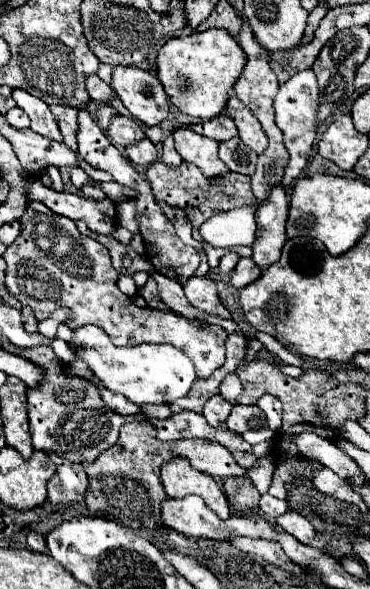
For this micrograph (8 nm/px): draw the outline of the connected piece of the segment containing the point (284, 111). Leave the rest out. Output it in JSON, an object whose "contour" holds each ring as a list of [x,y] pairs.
{"contour":[[[304,69],[300,73],[294,73],[284,85],[280,85],[280,91],[274,99],[274,111],[276,111],[276,125],[284,133],[284,145],[290,153],[290,163],[286,167],[282,187],[288,191],[292,183],[300,177],[302,169],[306,167],[312,145],[316,139],[316,111],[318,111],[318,83],[314,69]]]}

